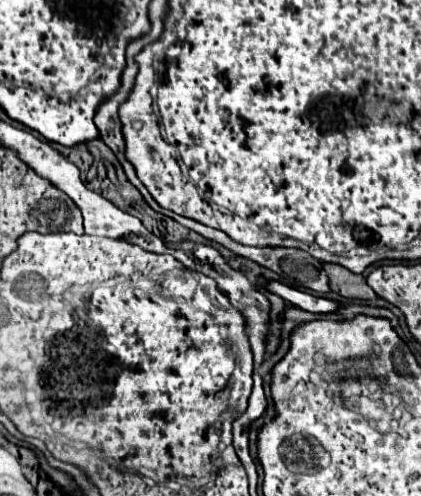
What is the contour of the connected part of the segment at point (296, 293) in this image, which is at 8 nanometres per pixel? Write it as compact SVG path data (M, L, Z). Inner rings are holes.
M261 278L261 284L263 284L269 292L281 296L285 302L291 302L293 306L299 306L301 310L315 312L315 314L317 314L317 312L333 312L333 310L337 310L337 302L333 302L333 300L329 300L329 298L323 298L323 296L313 296L313 294L301 292L301 290L297 290L297 288L291 288L291 286L287 286L287 284L283 284L283 282Z

